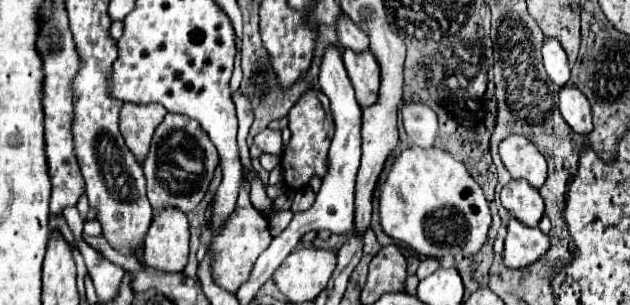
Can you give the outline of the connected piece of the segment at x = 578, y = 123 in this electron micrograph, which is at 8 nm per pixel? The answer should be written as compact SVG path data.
M564 86L560 90L560 114L568 122L576 134L590 134L592 132L592 116L590 116L590 106L584 94L576 90L574 86Z

